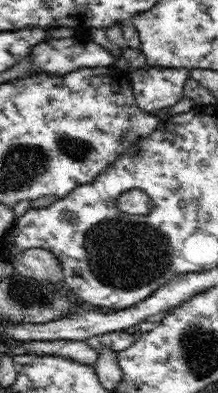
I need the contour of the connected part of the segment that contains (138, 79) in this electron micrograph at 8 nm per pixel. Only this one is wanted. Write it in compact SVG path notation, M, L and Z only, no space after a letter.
M144 67L130 73L137 106L152 115L179 102L189 78L189 69Z

